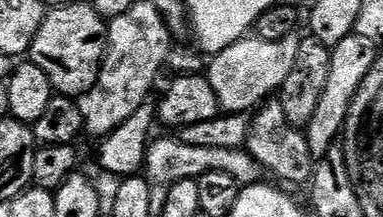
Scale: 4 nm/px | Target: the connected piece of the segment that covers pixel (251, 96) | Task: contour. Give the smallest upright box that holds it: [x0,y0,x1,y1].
[205,35,300,114]

